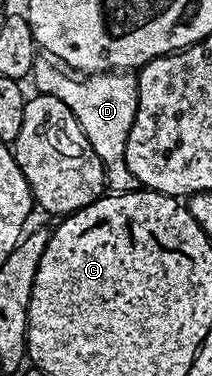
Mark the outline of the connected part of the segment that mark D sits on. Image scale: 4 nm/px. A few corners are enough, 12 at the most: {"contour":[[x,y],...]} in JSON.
{"contour":[[38,57],[30,83],[82,125],[112,193],[137,190],[126,137],[136,75],[63,71]]}

